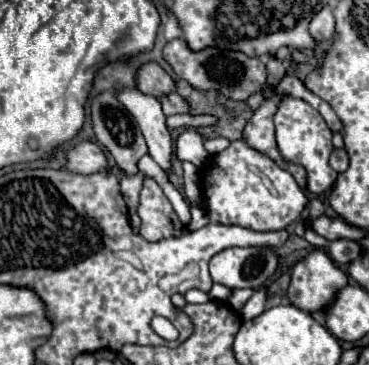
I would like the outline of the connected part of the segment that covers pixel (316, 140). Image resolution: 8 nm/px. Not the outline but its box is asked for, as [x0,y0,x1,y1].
[274,97,338,195]

